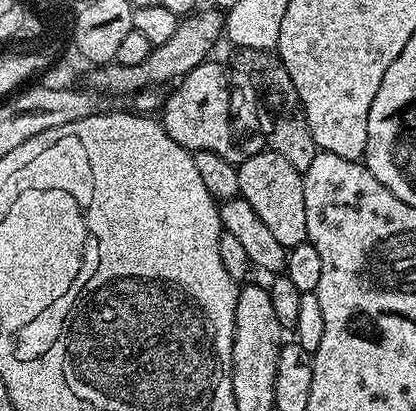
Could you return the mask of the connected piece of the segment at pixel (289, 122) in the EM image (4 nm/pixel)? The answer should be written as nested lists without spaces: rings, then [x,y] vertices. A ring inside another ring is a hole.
[[[238,48],[235,54],[239,72],[257,73],[257,125],[264,144],[272,152],[283,155],[291,167],[302,171],[311,167],[311,159],[315,159],[319,150],[309,134],[307,115],[299,91],[295,91],[295,83],[291,83],[291,75],[287,75],[287,67],[283,67],[280,57],[269,51]]]

